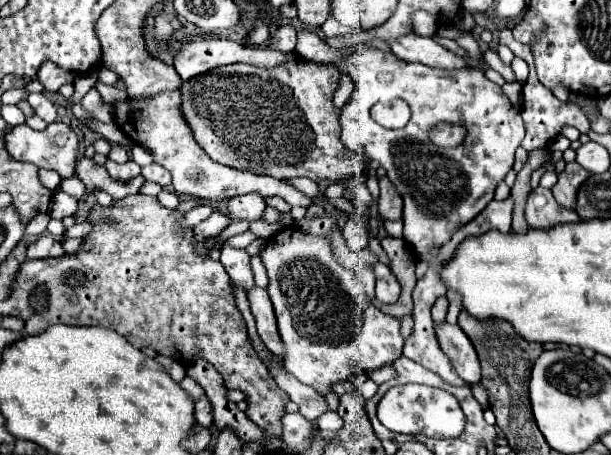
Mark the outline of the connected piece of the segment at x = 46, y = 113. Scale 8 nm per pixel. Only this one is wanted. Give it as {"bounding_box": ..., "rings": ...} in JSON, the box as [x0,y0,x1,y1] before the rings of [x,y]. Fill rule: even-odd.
{"bounding_box":[27,93,57,123],"rings":[[[31,93],[27,99],[29,99],[29,105],[33,107],[35,115],[39,115],[43,121],[53,123],[57,119],[55,105],[45,97],[45,93]]]}

